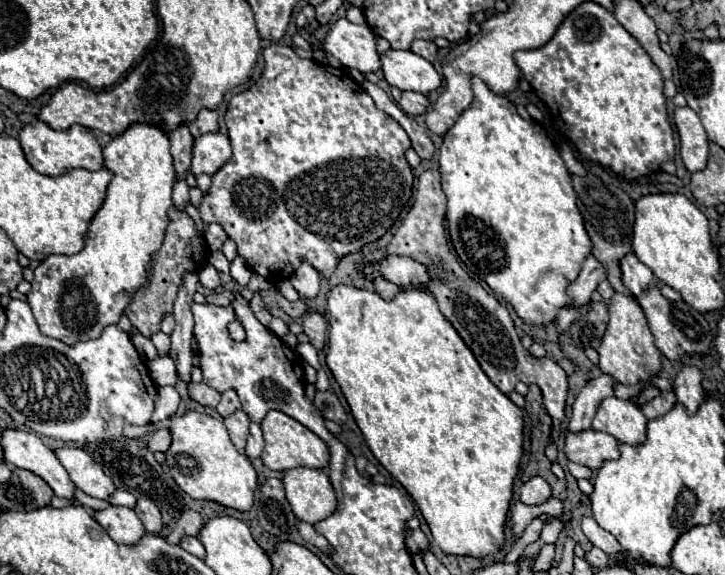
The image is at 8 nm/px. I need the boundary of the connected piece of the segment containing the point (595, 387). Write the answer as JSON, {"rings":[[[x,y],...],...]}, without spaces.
{"rings":[[[599,375],[591,381],[587,381],[587,385],[581,389],[581,393],[575,399],[573,405],[573,417],[569,421],[569,431],[585,431],[591,429],[591,419],[597,411],[597,405],[605,399],[605,397],[613,397],[615,395],[615,379],[611,375]]]}

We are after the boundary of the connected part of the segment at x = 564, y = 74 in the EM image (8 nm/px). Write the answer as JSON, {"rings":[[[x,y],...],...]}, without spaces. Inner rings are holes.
{"rings":[[[581,3],[563,19],[555,35],[543,47],[517,51],[513,59],[537,97],[547,103],[561,133],[577,147],[581,159],[611,167],[619,177],[637,179],[659,169],[663,161],[671,161],[675,157],[675,141],[667,119],[661,71],[639,41],[599,3]]]}

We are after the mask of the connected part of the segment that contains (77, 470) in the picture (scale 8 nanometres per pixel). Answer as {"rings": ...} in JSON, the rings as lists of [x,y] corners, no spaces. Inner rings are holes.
{"rings":[[[57,447],[55,457],[67,469],[71,481],[87,495],[97,499],[107,499],[115,491],[113,481],[103,473],[101,465],[93,461],[83,449]]]}

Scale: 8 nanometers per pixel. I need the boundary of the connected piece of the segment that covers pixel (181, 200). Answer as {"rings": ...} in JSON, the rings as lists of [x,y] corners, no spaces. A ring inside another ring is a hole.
{"rings":[[[177,179],[173,185],[173,205],[183,209],[187,201],[189,201],[189,185],[185,183],[185,179]]]}

